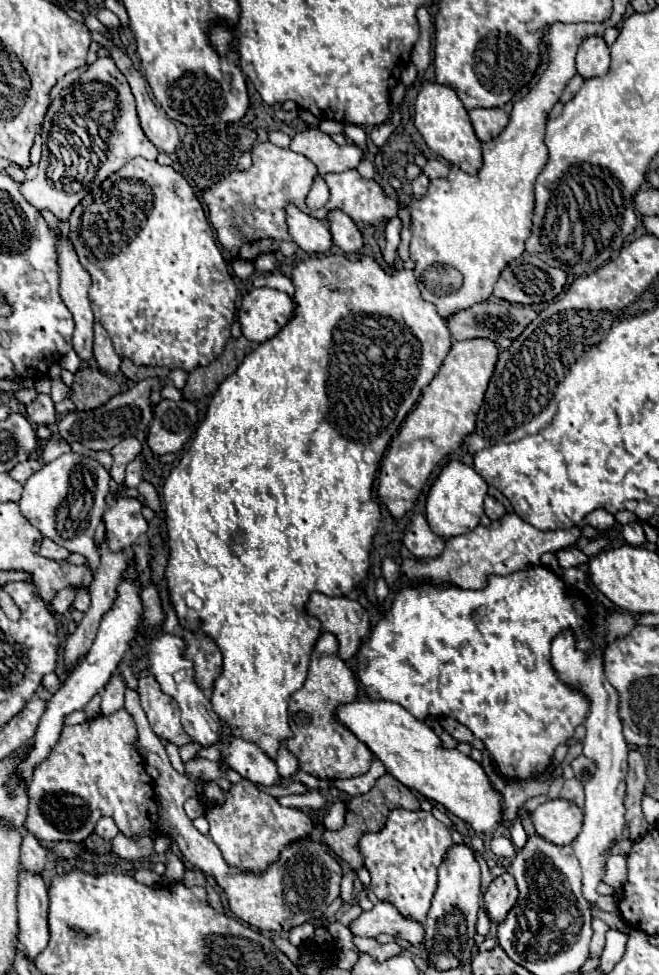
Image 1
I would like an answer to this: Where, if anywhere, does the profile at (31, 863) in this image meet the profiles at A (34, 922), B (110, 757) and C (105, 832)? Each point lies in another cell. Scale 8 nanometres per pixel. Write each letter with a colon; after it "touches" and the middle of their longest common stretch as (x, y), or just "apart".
A: touches (30, 872)
B: touches (34, 835)
C: apart

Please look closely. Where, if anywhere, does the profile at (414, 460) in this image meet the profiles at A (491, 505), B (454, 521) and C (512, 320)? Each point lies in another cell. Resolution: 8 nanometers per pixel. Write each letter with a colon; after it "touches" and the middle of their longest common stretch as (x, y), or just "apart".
A: apart
B: touches (446, 460)
C: touches (476, 337)

